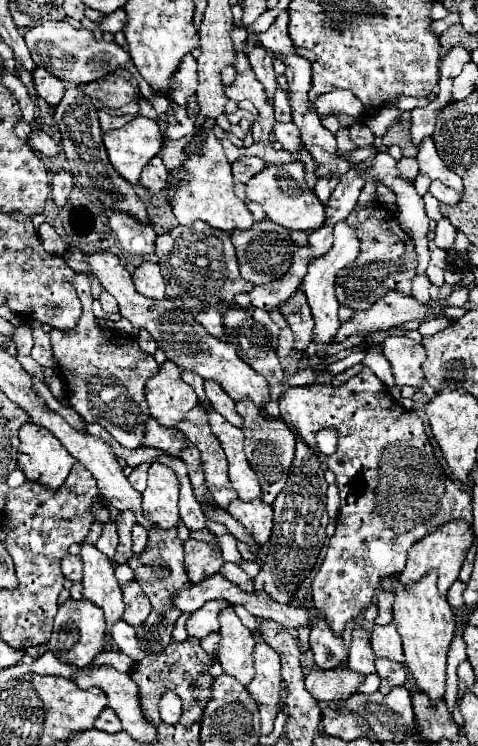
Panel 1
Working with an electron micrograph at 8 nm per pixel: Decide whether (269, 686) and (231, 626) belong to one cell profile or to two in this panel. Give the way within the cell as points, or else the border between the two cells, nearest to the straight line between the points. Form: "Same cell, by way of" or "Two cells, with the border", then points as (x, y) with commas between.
Two cells, with the border (247, 687), (249, 687), (250, 682), (252, 682), (255, 676), (253, 653), (258, 639)

